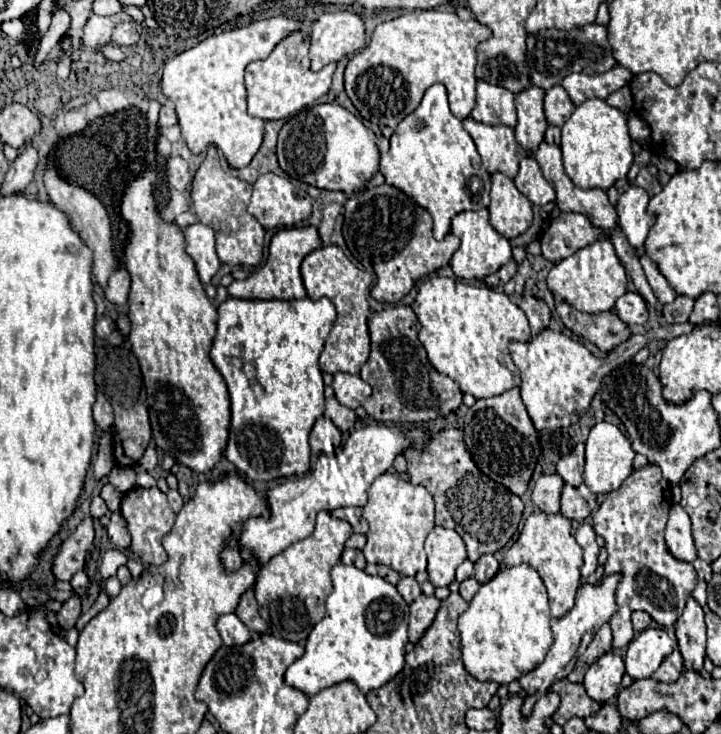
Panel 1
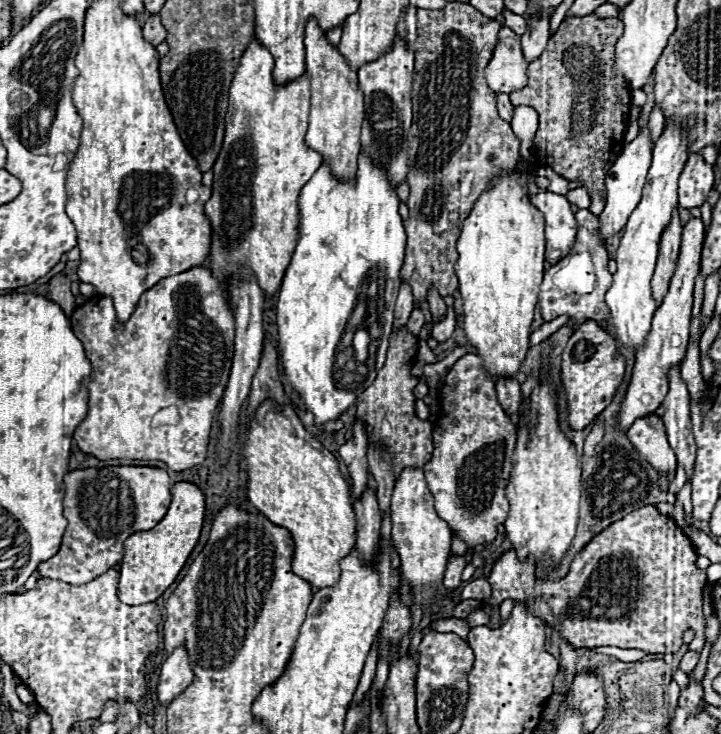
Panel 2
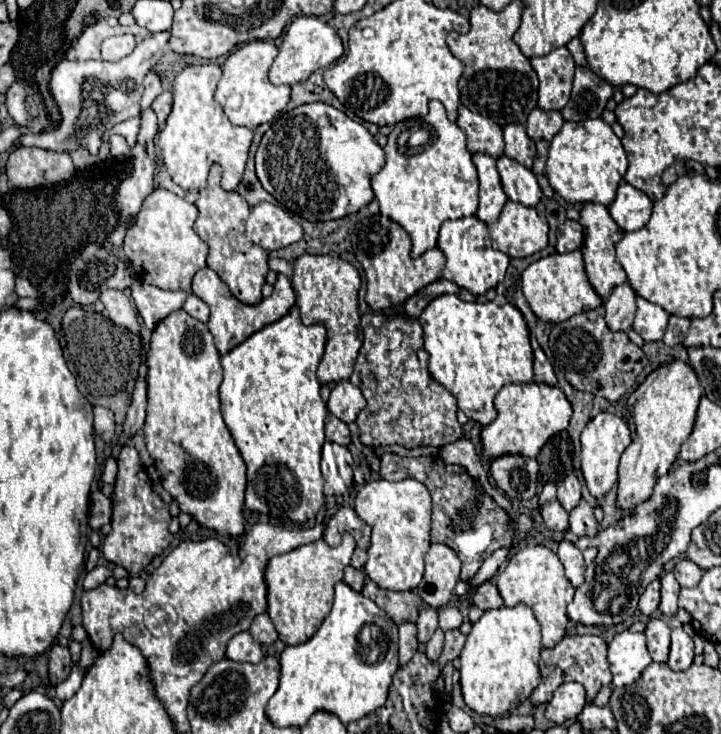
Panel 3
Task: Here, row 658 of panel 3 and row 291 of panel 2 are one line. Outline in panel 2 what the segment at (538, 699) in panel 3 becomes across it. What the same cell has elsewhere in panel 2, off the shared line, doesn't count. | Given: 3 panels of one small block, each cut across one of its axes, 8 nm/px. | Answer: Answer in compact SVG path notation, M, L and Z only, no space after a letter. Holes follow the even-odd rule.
M586 208L578 210L576 222L578 222L578 234L570 254L544 272L538 300L540 312L546 322L558 316L568 316L570 322L574 324L582 324L591 319L606 326L610 313L604 302L604 294L612 286L612 274L608 272L608 252L606 246L596 236L598 218L590 210Z

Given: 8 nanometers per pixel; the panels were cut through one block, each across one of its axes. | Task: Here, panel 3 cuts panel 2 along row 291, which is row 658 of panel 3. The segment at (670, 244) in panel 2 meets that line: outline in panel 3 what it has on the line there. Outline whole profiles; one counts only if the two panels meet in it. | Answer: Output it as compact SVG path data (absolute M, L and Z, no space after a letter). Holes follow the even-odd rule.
M650 618L646 624L646 638L648 638L648 652L654 662L666 662L668 660L668 648L670 648L670 628L660 618Z

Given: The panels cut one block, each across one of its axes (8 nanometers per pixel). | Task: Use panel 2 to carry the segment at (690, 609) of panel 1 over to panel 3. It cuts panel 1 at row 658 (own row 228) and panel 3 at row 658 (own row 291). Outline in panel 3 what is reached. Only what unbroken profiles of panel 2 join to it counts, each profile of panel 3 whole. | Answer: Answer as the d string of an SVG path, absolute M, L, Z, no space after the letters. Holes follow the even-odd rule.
M682 628L672 630L672 644L670 644L670 658L668 666L672 670L688 670L694 660L694 642Z

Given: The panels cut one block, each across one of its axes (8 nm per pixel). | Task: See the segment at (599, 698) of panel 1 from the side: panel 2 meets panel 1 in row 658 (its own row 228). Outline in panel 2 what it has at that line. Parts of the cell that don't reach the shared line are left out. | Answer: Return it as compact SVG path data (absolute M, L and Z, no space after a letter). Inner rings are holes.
M642 128L642 132L630 144L624 146L622 154L616 158L614 166L606 174L606 206L604 206L602 214L598 214L598 222L600 222L598 238L604 244L612 236L620 234L620 230L628 222L628 216L638 206L644 182L646 182L646 174L648 174L648 168L650 168L650 160L652 160L652 142L650 142L650 136L648 136L648 128Z

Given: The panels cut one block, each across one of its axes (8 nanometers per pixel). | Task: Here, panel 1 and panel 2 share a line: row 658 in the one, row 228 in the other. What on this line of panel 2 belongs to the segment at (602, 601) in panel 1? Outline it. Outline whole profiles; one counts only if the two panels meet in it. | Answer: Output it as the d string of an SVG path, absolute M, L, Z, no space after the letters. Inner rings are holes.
M554 192L530 194L530 202L546 220L546 262L556 264L570 252L574 244L578 232L574 212L570 210L568 200Z

